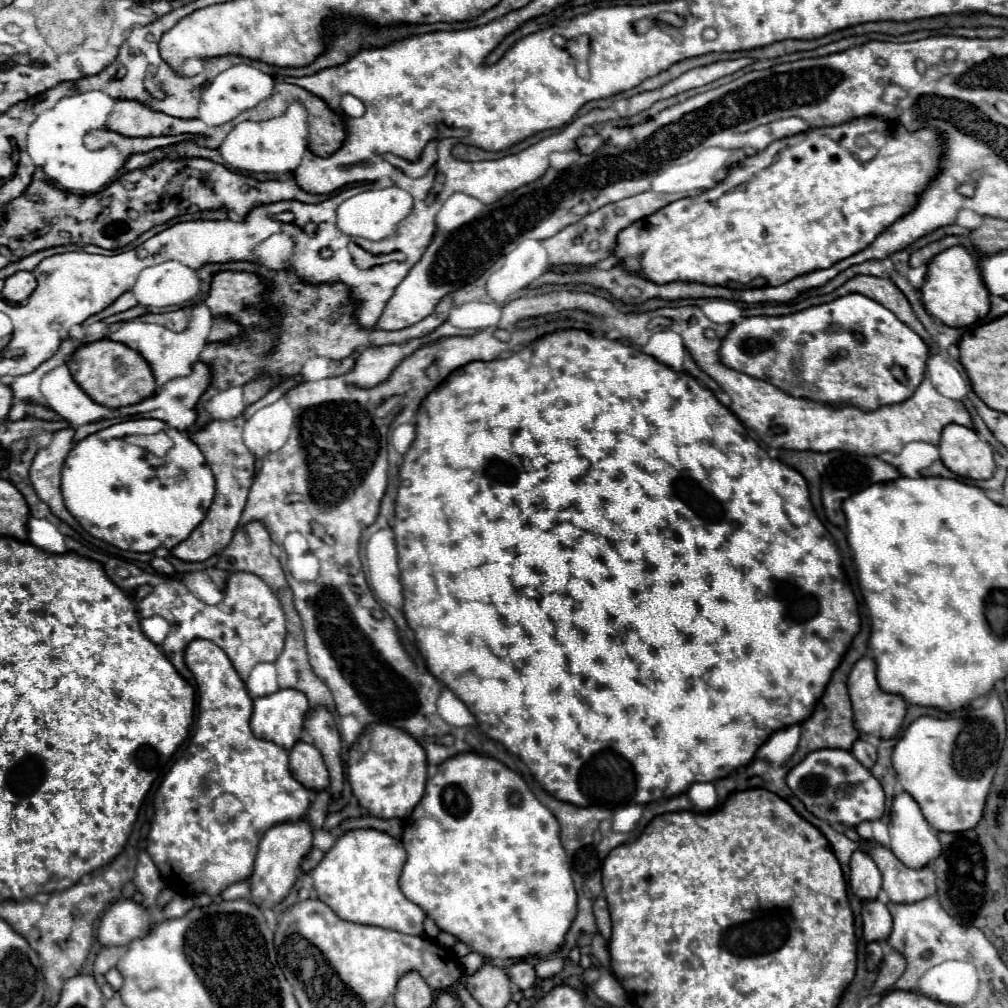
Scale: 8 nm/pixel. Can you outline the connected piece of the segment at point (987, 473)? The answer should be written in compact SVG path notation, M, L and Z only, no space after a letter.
M950 423L942 431L940 459L956 475L968 479L990 479L996 471L992 447L974 429Z

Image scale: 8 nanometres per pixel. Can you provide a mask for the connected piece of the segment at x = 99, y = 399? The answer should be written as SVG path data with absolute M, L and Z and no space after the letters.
M100 339L100 341L78 347L70 355L68 367L76 383L86 391L86 395L90 395L96 403L110 407L110 409L140 403L156 391L156 381L146 359L138 351L118 341Z

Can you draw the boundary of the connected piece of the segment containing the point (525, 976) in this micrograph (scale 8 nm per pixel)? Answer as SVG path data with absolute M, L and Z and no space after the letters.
M516 961L514 965L510 965L508 967L508 975L510 975L512 983L516 987L520 987L522 991L528 989L528 987L534 987L534 983L538 979L536 977L536 971L534 971L534 965L530 965L526 961Z

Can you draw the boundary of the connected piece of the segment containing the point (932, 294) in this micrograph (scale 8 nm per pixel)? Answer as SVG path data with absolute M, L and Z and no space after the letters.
M954 245L934 255L928 263L926 281L920 289L926 311L950 327L966 327L982 321L990 309L990 293L982 281L978 265L978 259L964 245Z

